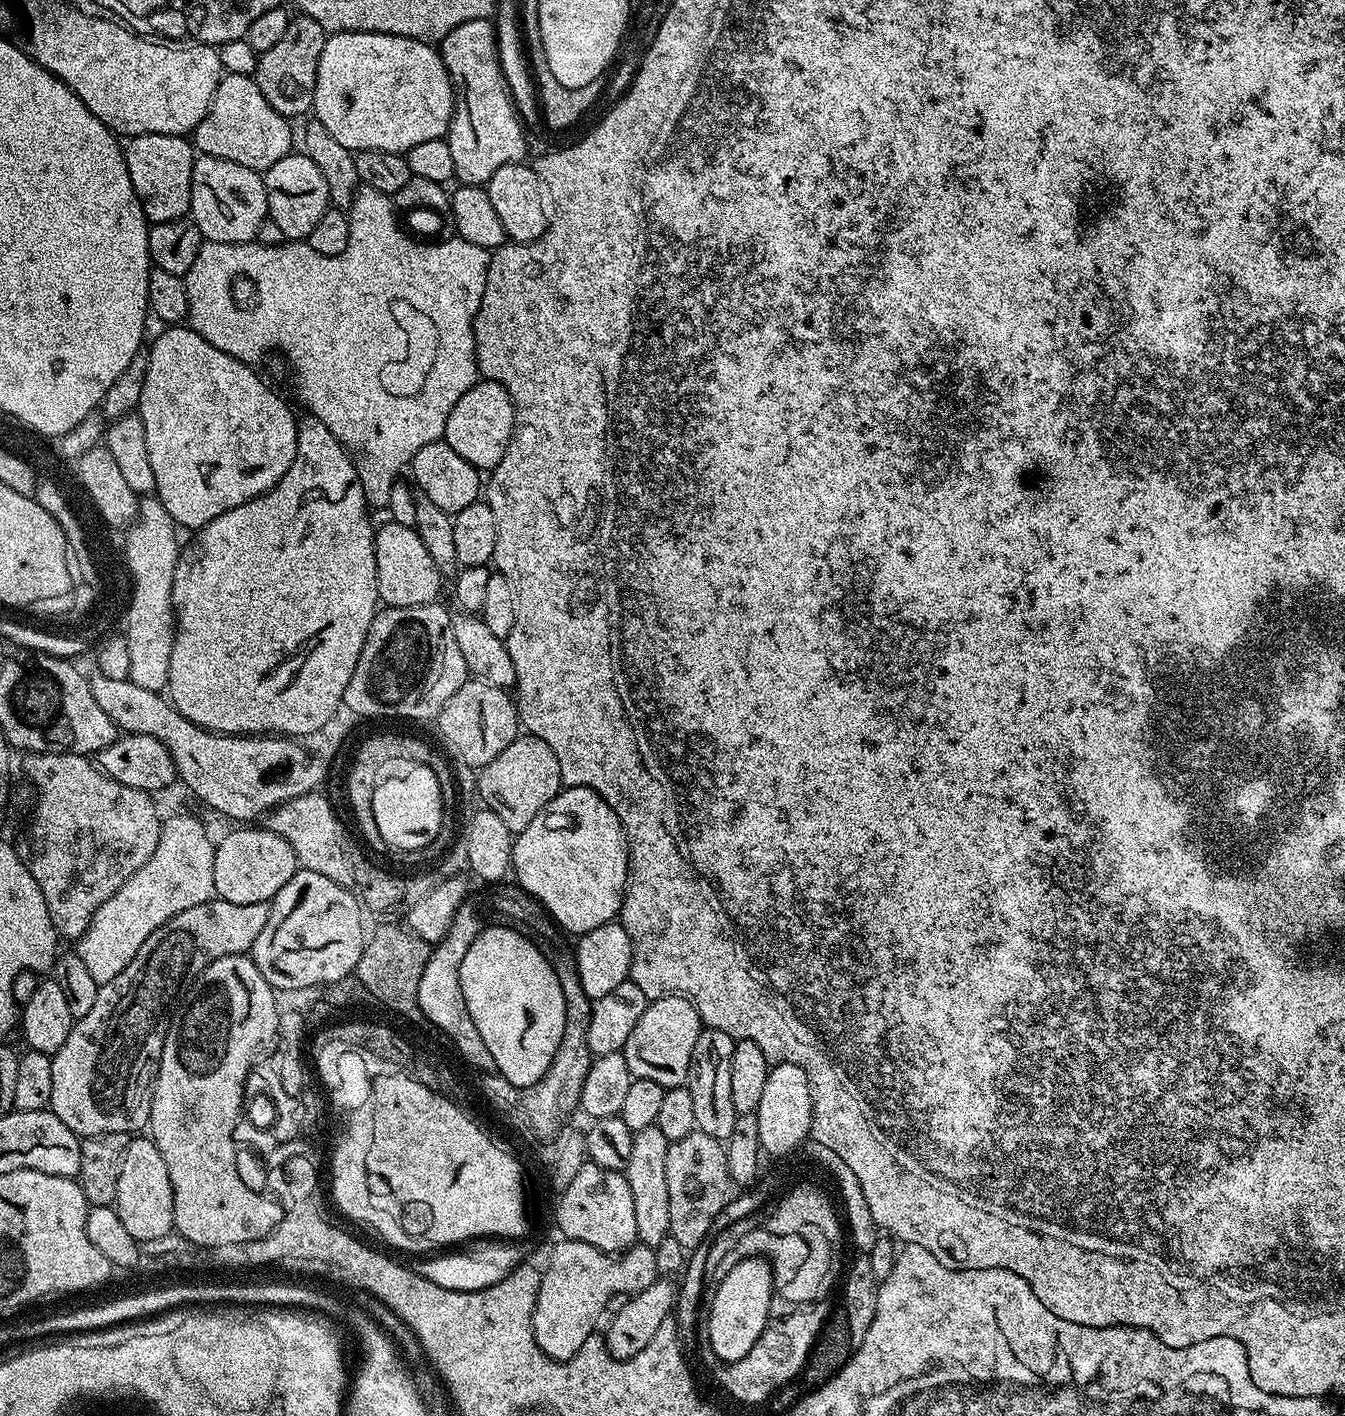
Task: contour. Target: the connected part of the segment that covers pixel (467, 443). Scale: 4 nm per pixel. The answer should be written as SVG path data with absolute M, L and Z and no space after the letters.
M480 378L458 402L454 402L454 410L450 410L450 418L446 418L446 430L442 437L450 450L455 450L461 458L466 458L470 466L478 470L491 470L502 462L512 434L516 430L516 411L508 391L491 378Z

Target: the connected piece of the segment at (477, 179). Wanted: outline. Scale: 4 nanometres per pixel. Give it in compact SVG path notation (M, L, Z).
M491 19L462 22L462 26L454 26L454 30L450 30L450 34L446 34L446 38L438 44L440 57L452 80L454 103L446 139L450 155L454 157L455 179L460 184L487 185L502 165L521 163L525 159L524 151L528 148L524 141L524 128L520 125L521 117L509 93L504 68L500 65L501 45L496 44L496 28L492 23Z

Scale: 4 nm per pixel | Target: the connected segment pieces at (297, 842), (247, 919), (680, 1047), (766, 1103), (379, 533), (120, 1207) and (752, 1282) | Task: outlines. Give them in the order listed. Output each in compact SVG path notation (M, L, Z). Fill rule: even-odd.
M320 790L307 792L290 802L280 804L263 817L262 824L290 842L296 863L303 871L326 874L330 882L338 882L344 888L351 889L355 885L356 875L350 866L348 840L344 837L344 828L340 825L331 802L322 793Z
M213 898L202 902L202 906L190 906L190 910L174 914L170 922L158 926L158 930L154 930L154 934L150 934L150 938L142 942L142 950L134 954L130 966L126 966L126 970L122 970L118 978L110 978L110 982L99 985L94 1006L87 1011L85 1017L73 1023L66 1042L62 1042L62 1046L52 1056L52 1113L60 1116L62 1122L66 1122L66 1126L70 1126L70 1130L74 1130L81 1138L115 1132L136 1134L147 1129L152 1085L156 1083L162 1046L178 1001L196 979L196 975L210 966L210 962L223 956L251 953L252 943L256 941L258 934L262 934L262 926L266 926L267 917L268 904L239 904Z
M665 994L660 1000L651 1001L630 1038L626 1038L623 1050L626 1066L630 1066L637 1080L658 1082L665 1090L681 1087L687 1081L690 1054L694 1054L694 1042L698 1042L701 1027L698 1010L687 996Z
M793 1064L771 1065L755 1114L765 1157L788 1156L792 1151L796 1152L809 1139L812 1130L812 1087L806 1078L806 1070Z
M385 522L377 527L374 532L376 541L376 565L378 566L378 594L380 604L390 608L413 608L423 604L433 603L440 592L442 577L438 566L434 566L434 558L430 558L430 553L426 550L426 542L417 534L415 527L402 526Z
M140 1134L129 1139L128 1149L122 1158L122 1170L118 1174L114 1207L118 1218L122 1218L122 1226L126 1226L130 1238L138 1242L162 1238L163 1235L173 1231L174 1190L170 1186L166 1162L162 1162L162 1154L156 1141L147 1135Z
M749 1256L734 1265L724 1278L715 1285L712 1305L707 1305L708 1344L712 1352L725 1365L738 1362L746 1356L767 1327L772 1312L774 1289L772 1286L772 1266L767 1259Z

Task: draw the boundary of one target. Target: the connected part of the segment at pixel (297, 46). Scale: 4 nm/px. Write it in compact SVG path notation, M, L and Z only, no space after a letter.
M296 14L289 19L282 39L272 49L259 53L256 61L255 82L262 90L262 98L286 118L307 117L316 103L316 83L318 82L318 62L322 58L324 43L329 33L325 32L314 18Z

